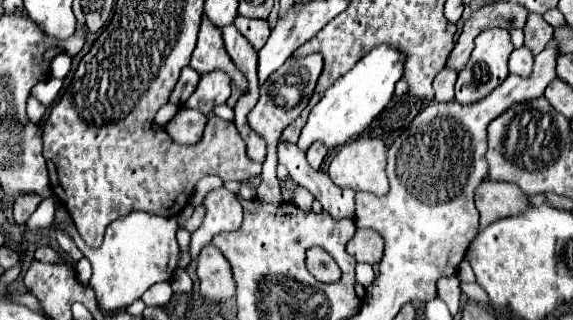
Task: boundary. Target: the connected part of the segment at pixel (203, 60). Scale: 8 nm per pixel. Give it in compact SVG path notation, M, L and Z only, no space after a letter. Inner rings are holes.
M203 17L201 29L199 29L199 41L191 57L191 67L197 73L209 73L213 69L225 71L233 83L245 93L247 91L247 79L241 75L241 71L231 63L225 47L223 47L223 37L221 29L215 27L207 17ZM193 65L209 65L209 67L193 67Z

